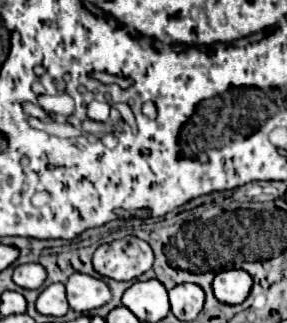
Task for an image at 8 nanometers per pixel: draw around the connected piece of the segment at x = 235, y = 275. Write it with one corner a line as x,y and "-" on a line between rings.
223,270
213,280
215,298
223,304
241,304
251,292
251,276
245,270

